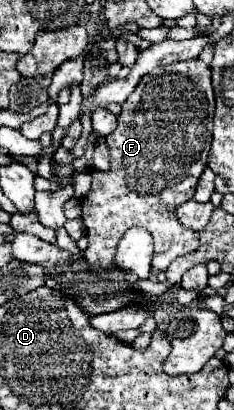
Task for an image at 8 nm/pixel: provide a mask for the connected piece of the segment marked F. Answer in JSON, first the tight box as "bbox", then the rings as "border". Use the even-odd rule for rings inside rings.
{"bbox":[81,60,215,274],"border":[[[187,60],[167,66],[163,76],[145,76],[135,92],[121,104],[119,124],[107,136],[111,170],[109,172],[93,172],[91,190],[81,198],[81,219],[85,227],[89,245],[85,250],[85,258],[91,264],[115,266],[115,250],[125,234],[125,230],[139,226],[151,232],[155,242],[153,254],[153,274],[165,272],[169,264],[185,254],[191,254],[199,246],[199,232],[189,230],[177,222],[173,210],[183,202],[191,200],[195,194],[197,180],[207,166],[207,152],[211,148],[211,132],[213,132],[213,112],[215,112],[215,96],[211,86],[211,68],[201,60]]]}

